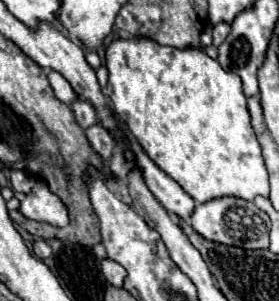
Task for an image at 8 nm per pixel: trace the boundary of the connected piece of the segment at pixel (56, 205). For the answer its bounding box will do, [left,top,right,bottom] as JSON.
[20,181,68,227]

